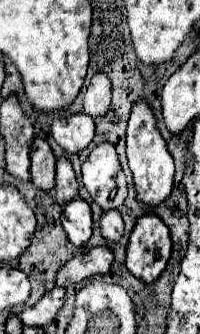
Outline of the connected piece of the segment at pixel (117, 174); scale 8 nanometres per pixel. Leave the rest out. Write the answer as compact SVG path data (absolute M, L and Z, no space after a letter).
M101 143L89 153L83 163L83 185L103 211L119 209L123 205L127 197L127 181L111 143Z

